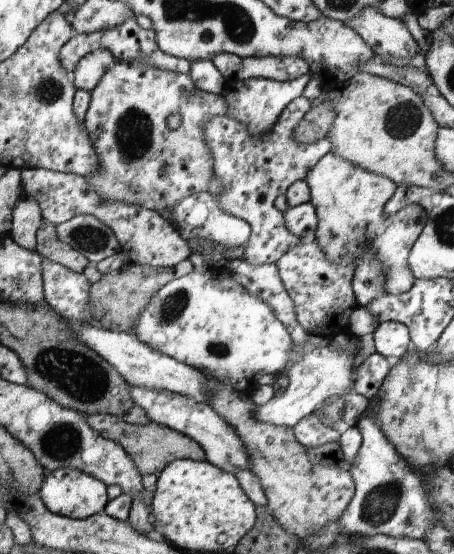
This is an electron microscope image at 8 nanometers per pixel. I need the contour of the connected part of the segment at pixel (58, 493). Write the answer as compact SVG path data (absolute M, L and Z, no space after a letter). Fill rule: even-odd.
M60 469L46 473L46 480L38 492L53 513L63 517L72 517L73 519L85 519L89 516L105 510L106 502L106 485L100 479L90 476L88 473L80 472L76 469Z

